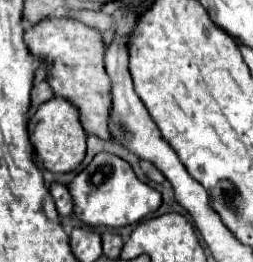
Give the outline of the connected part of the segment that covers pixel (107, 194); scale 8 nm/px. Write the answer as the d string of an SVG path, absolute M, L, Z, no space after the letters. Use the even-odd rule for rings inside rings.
M105 151L95 155L93 161L81 173L77 173L69 185L69 191L75 203L75 215L91 227L125 227L141 221L149 213L155 213L161 205L159 191L139 181L127 161Z

